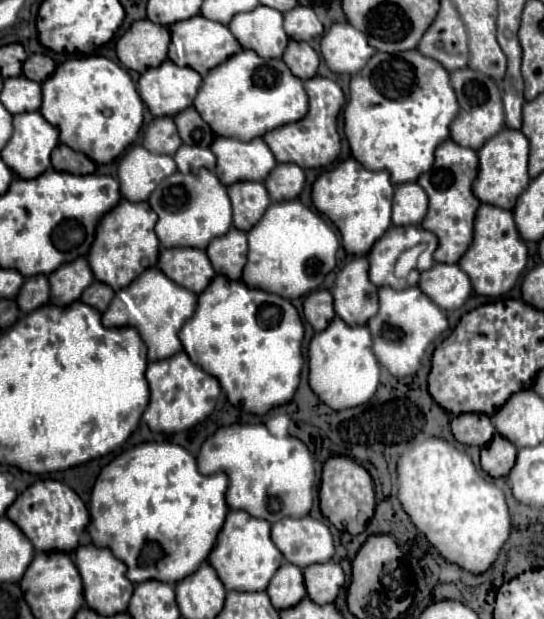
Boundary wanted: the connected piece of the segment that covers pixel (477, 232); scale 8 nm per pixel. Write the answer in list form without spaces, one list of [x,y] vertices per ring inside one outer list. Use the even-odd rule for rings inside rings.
[[[481,205],[475,215],[473,241],[465,251],[465,255],[459,259],[459,267],[469,275],[475,293],[487,297],[499,297],[511,291],[511,287],[523,273],[525,265],[527,265],[527,247],[517,233],[513,213],[493,205]]]

